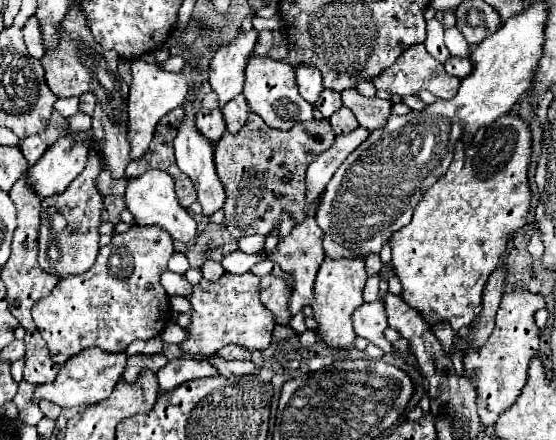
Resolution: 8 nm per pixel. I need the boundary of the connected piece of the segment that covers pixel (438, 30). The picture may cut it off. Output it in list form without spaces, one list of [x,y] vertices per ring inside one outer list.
[[[427,20],[427,40],[425,40],[427,52],[433,54],[433,58],[445,62],[449,56],[449,50],[445,48],[443,42],[443,24],[439,20]]]

